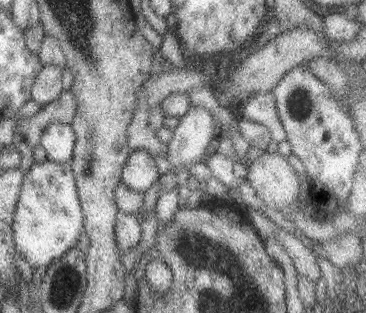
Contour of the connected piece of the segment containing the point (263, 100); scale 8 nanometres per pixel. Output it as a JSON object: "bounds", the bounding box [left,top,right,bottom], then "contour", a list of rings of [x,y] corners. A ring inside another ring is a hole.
{"bounds":[239,93,285,142],"contour":[[[253,93],[241,105],[239,116],[268,129],[272,142],[285,140],[284,129],[278,120],[272,93]]]}

